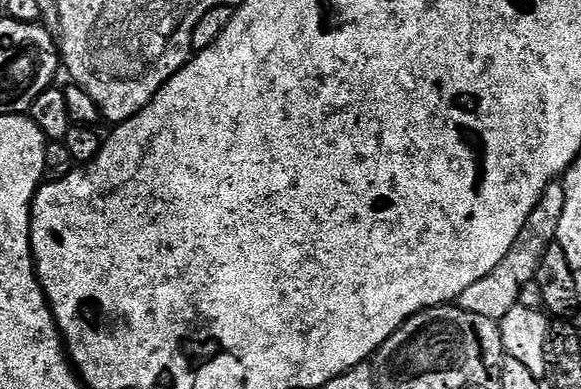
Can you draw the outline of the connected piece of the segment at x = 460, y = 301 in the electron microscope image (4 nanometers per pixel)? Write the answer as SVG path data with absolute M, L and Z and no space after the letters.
M561 181L551 182L550 187L544 192L544 196L540 196L536 208L532 208L524 228L518 234L516 244L512 244L508 256L504 256L504 260L500 260L500 264L496 264L496 268L492 268L492 272L488 272L488 276L480 276L480 280L476 280L476 284L464 288L464 292L456 300L457 305L476 316L488 316L488 320L499 323L518 304L518 297L524 284L537 279L538 265L544 252L548 252L548 248L555 245L556 224L560 224L560 216L563 212L564 188Z

